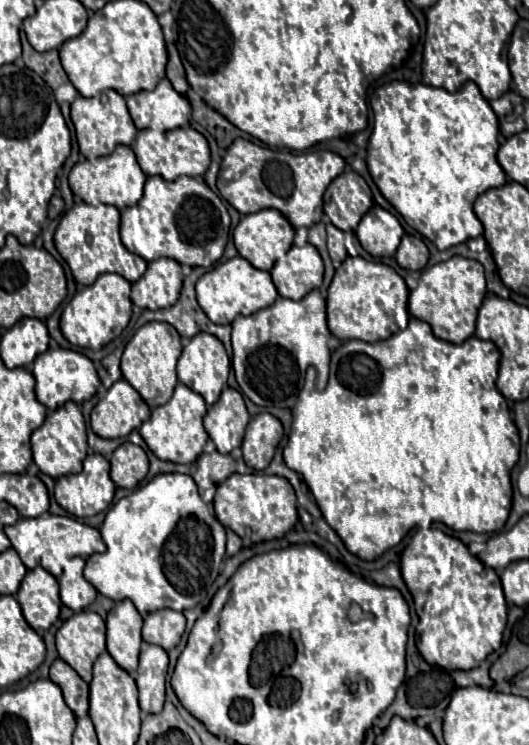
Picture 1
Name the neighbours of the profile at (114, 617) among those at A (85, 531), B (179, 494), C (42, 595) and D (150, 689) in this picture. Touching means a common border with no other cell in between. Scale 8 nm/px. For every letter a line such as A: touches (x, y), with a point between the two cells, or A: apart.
A: apart
B: touches (133, 605)
C: apart
D: touches (138, 658)

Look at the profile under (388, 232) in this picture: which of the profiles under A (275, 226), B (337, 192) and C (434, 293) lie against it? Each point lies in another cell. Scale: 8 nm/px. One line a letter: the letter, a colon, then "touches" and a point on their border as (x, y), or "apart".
A: apart
B: touches (363, 216)
C: apart

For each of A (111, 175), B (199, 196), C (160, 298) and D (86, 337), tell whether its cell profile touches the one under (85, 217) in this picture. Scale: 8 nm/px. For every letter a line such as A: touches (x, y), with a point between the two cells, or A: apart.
A: touches (100, 203)
B: touches (127, 248)
C: touches (142, 275)
D: touches (106, 273)

